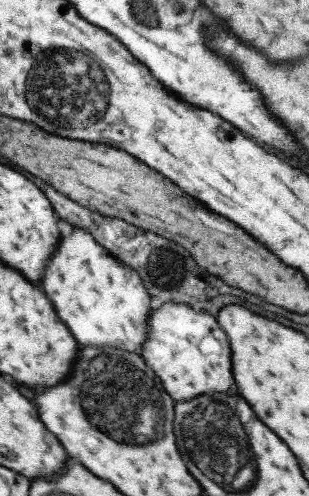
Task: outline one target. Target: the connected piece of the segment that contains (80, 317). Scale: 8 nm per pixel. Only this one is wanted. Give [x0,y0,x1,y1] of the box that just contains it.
[45,228,151,355]

